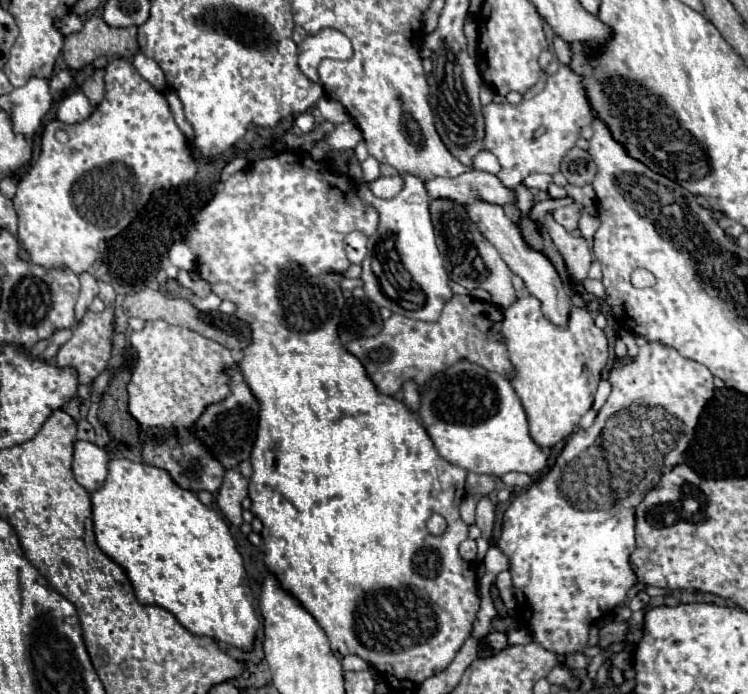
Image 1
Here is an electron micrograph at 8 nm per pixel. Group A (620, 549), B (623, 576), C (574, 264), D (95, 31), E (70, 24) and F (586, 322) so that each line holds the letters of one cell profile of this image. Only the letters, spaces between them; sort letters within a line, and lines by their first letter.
A B
C
D
E
F

